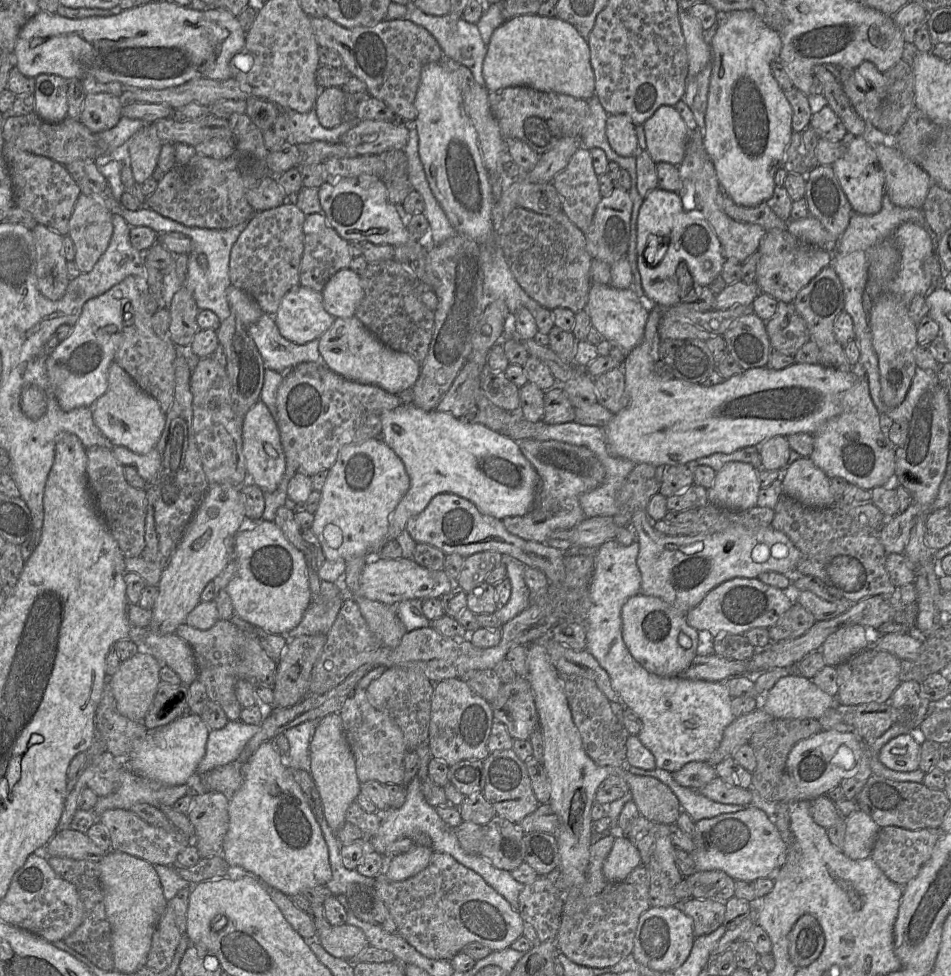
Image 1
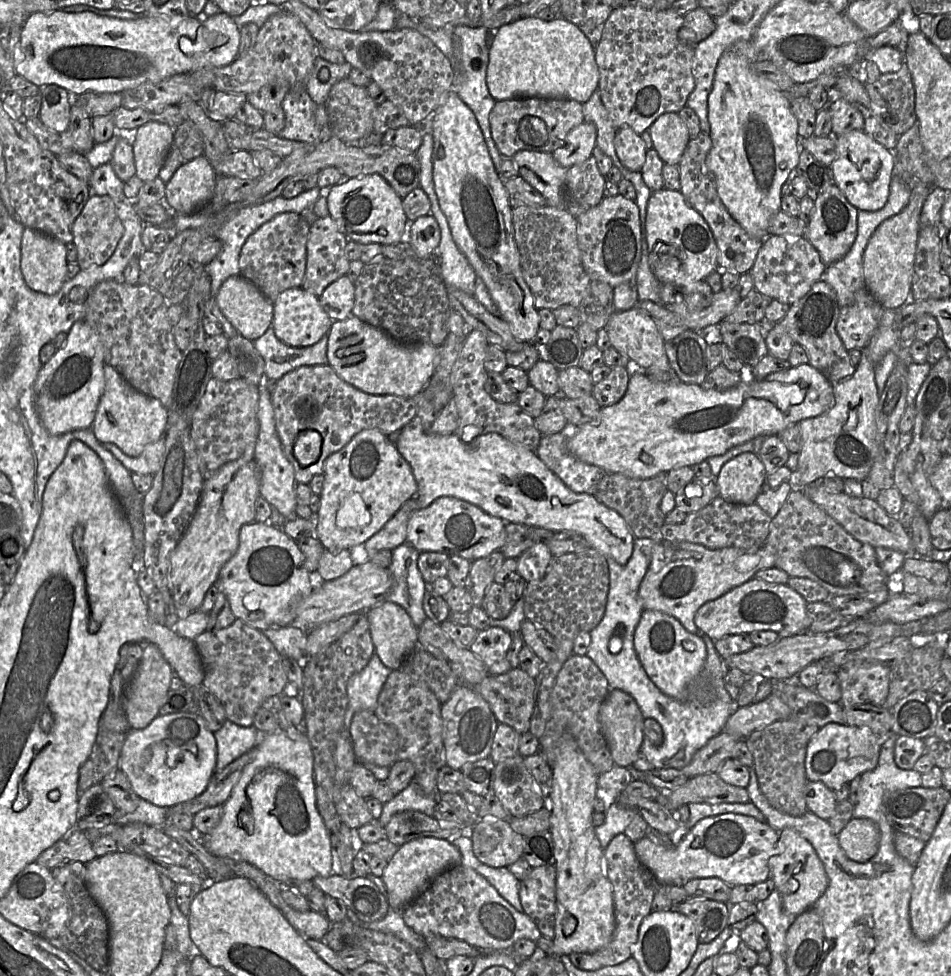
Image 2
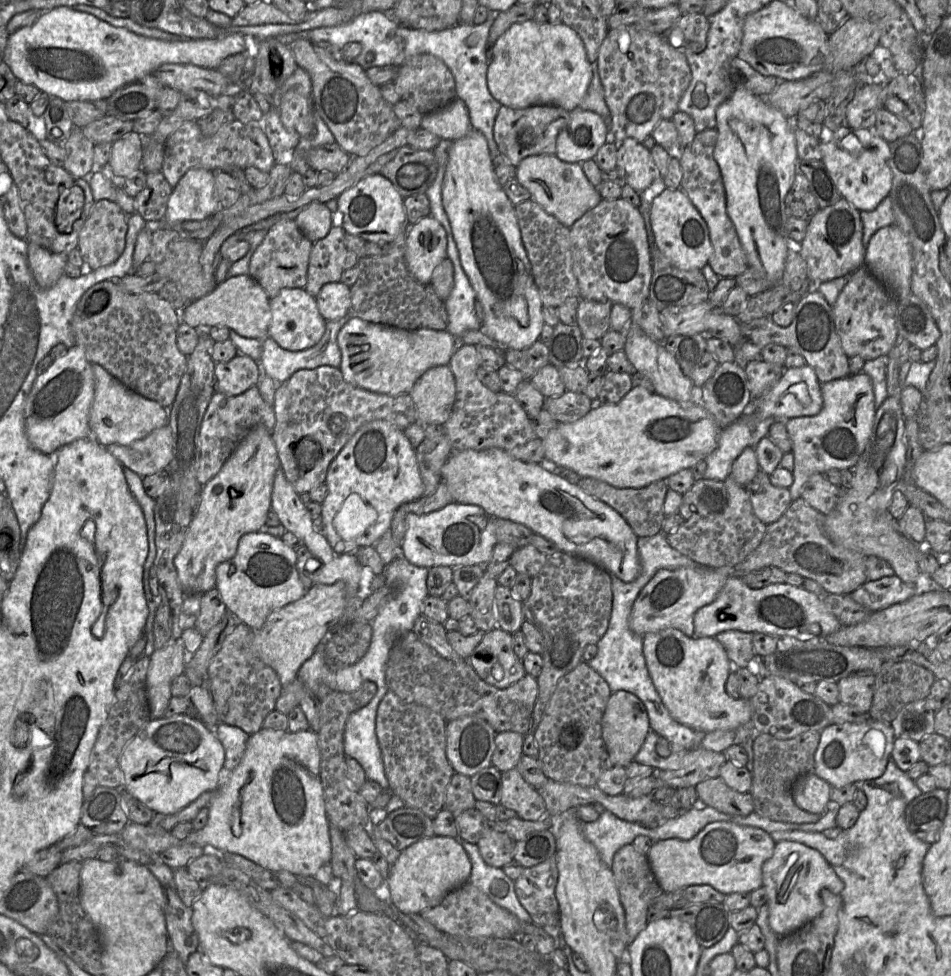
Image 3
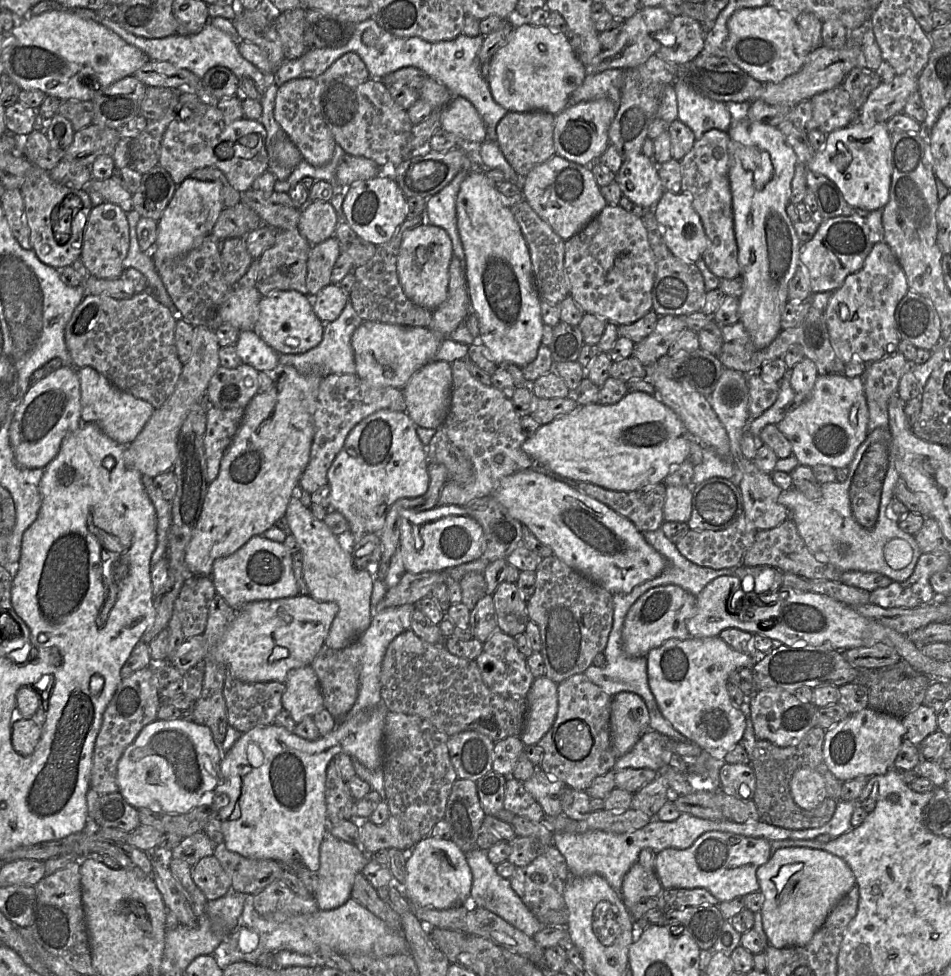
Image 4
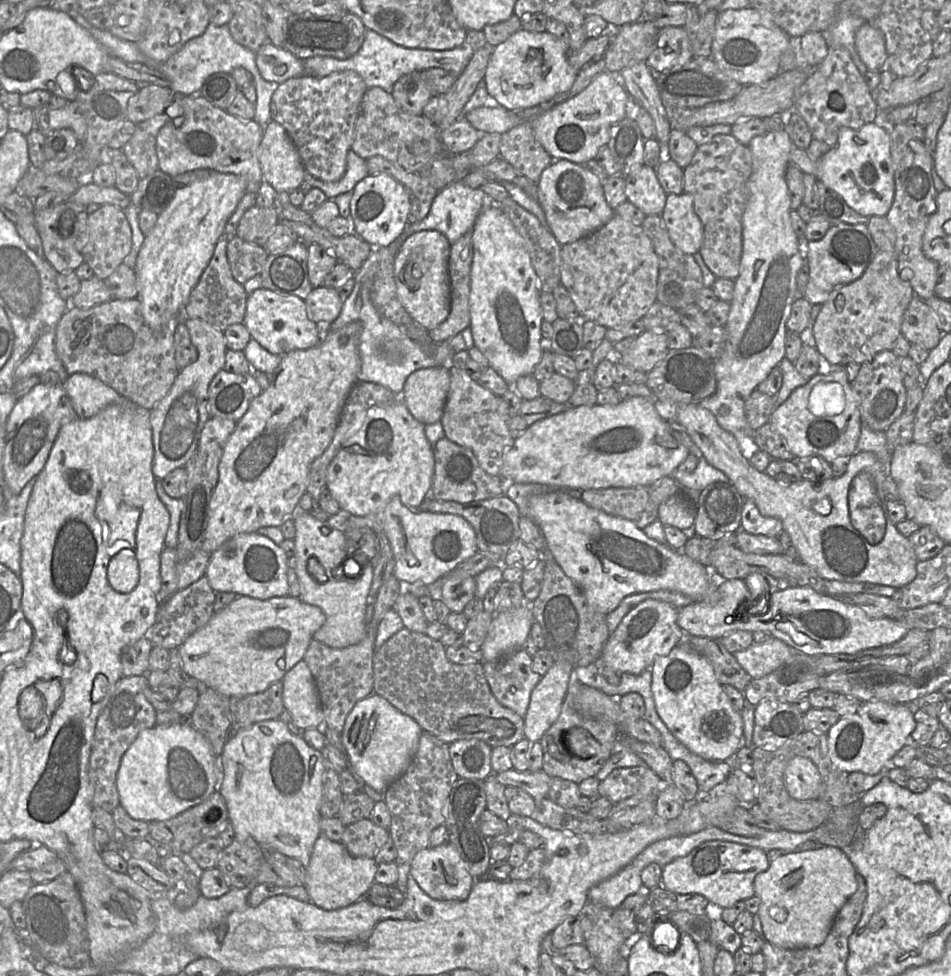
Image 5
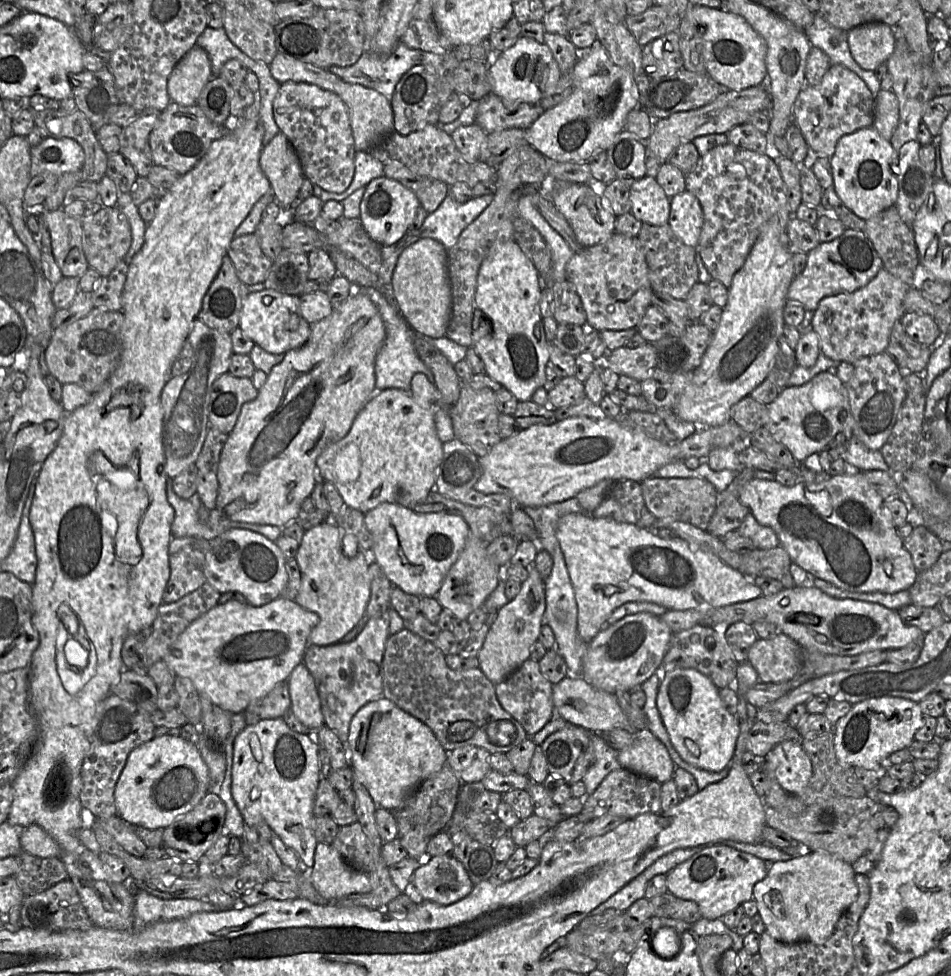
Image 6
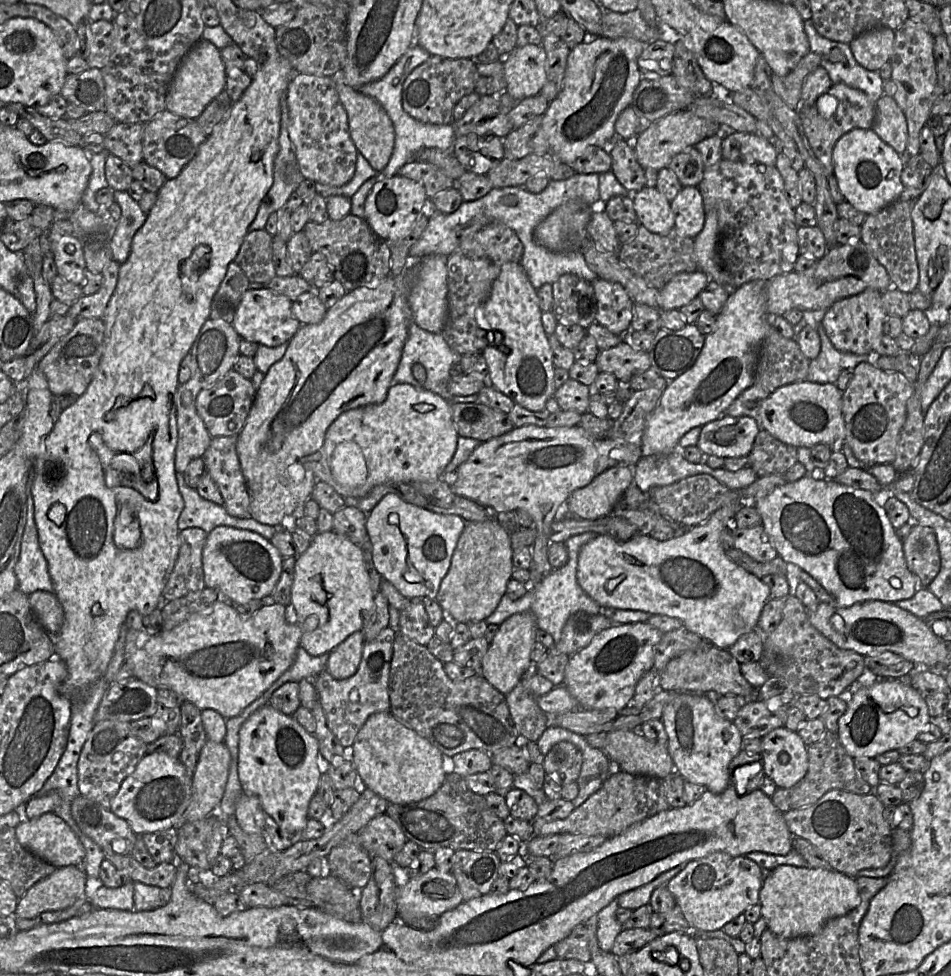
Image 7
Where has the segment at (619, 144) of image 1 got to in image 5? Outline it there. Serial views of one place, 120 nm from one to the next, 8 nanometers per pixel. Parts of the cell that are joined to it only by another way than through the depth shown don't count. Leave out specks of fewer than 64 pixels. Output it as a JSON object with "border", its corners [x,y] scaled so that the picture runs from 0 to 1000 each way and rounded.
{"border":[[[674,167],[656,180],[659,205],[679,221],[695,220],[701,199],[695,192],[690,172]]]}

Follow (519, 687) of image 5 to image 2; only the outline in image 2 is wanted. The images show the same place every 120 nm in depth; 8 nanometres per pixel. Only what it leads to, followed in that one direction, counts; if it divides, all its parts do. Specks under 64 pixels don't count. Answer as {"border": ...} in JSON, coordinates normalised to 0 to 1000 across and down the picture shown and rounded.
{"border":[[[513,642],[503,648],[493,665],[510,680],[514,692],[523,693],[538,685],[532,674],[537,660],[538,649],[526,642]]]}

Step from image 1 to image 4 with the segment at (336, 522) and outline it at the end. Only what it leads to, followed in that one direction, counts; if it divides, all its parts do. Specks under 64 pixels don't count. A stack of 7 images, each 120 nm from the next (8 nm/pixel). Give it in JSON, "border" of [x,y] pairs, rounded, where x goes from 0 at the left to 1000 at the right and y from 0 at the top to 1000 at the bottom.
{"border":[[[399,420],[389,426],[382,429],[376,433],[365,447],[363,454],[354,465],[353,469],[349,473],[347,480],[344,484],[345,495],[344,497],[347,500],[347,506],[345,508],[345,513],[347,516],[348,523],[359,526],[367,536],[367,546],[372,549],[373,556],[379,554],[379,552],[388,546],[397,547],[399,544],[403,541],[405,537],[405,532],[408,524],[411,518],[420,511],[423,510],[438,510],[444,508],[450,501],[451,497],[451,487],[450,487],[450,466],[448,458],[443,454],[438,443],[437,434],[432,430],[427,422],[417,422],[409,420]]]}

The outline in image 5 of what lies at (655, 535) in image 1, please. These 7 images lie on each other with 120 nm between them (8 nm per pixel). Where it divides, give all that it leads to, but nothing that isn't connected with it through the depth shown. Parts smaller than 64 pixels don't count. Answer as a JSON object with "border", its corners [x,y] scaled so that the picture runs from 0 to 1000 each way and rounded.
{"border":[[[689,614],[672,618],[640,651],[630,674],[633,681],[649,691],[671,692],[683,683],[691,673],[702,671],[721,652],[712,638],[713,625],[703,618]]]}

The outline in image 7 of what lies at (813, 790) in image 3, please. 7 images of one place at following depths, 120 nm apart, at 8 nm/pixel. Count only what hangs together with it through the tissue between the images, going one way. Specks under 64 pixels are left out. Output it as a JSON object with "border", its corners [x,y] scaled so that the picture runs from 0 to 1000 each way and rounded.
{"border":[[[825,744],[810,749],[801,756],[800,774],[805,795],[810,796],[818,807],[831,807],[838,803],[850,790],[849,765],[838,749],[832,749]]]}

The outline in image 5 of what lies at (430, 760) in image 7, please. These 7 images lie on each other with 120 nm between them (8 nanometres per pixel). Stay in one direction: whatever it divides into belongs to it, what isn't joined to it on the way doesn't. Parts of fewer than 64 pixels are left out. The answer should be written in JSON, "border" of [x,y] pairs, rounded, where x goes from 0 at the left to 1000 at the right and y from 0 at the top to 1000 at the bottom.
{"border":[[[391,711],[377,717],[365,733],[359,758],[371,788],[386,804],[399,813],[422,796],[438,769],[445,748],[405,715]]]}

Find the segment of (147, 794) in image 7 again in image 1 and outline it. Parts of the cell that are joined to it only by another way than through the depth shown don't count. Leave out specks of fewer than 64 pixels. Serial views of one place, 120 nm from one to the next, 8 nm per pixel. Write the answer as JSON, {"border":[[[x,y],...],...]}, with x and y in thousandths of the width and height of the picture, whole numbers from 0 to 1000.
{"border":[[[195,731],[178,742],[156,749],[146,762],[146,768],[134,778],[134,784],[130,786],[171,804],[199,803],[205,798],[206,788],[216,774],[220,750],[219,744],[209,733]]]}

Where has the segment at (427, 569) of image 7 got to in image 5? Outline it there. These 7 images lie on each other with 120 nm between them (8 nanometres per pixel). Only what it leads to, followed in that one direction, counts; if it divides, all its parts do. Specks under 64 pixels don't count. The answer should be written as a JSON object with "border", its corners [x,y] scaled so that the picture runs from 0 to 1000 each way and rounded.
{"border":[[[413,509],[402,525],[377,529],[359,529],[360,524],[346,529],[345,536],[360,544],[388,541],[394,546],[405,546],[412,561],[415,575],[413,589],[424,598],[444,596],[456,598],[502,565],[501,547],[497,540],[486,529],[472,526],[454,526],[447,523],[431,524],[420,509]]]}

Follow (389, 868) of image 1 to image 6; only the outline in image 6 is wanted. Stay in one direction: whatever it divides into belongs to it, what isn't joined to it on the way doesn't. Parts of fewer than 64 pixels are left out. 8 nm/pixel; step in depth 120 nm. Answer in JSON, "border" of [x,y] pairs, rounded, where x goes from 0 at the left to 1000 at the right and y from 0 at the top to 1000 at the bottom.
{"border":[[[476,876],[443,877],[442,887],[433,897],[433,905],[445,922],[451,922],[463,927],[475,926],[489,918],[497,911],[498,906],[494,902],[490,891],[484,882]]]}

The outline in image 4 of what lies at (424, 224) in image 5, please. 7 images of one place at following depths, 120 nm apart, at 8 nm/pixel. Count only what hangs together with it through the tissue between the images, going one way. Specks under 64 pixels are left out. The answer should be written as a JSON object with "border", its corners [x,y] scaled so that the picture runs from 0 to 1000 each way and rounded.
{"border":[[[484,175],[477,183],[464,196],[451,202],[448,206],[447,227],[466,234],[475,247],[476,260],[485,267],[486,276],[489,278],[489,259],[487,250],[483,241],[481,231],[479,205],[485,188],[492,179],[493,175]]]}

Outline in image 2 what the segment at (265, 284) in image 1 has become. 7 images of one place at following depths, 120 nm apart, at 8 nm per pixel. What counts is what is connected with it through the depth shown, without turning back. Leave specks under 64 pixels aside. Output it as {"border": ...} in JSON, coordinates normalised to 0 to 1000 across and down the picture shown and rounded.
{"border":[[[310,217],[292,219],[278,228],[260,244],[253,255],[251,282],[268,291],[285,309],[295,299],[317,294],[322,276],[325,234],[324,226]]]}

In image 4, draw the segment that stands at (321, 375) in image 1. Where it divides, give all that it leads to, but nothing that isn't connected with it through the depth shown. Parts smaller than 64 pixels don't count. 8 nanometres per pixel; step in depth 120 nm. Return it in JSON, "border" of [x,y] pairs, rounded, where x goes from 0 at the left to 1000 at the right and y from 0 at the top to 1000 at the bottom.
{"border":[[[346,383],[338,387],[329,423],[330,449],[326,470],[314,492],[314,501],[328,506],[344,497],[344,484],[360,460],[369,441],[382,429],[399,420],[427,422],[423,400],[413,397],[395,397],[375,384]]]}

